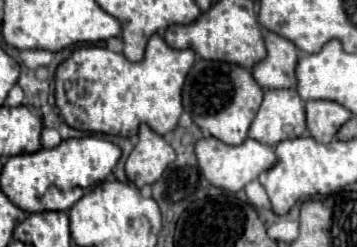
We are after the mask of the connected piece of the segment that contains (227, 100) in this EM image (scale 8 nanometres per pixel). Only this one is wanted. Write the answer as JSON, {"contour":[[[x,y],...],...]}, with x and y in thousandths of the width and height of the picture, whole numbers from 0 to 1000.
{"contour":[[[549,243],[510,356],[515,453],[532,453],[549,510],[588,534],[599,559],[627,567],[627,583],[678,583],[695,559],[700,502],[734,405],[739,364],[723,348],[706,291],[639,251]]]}

